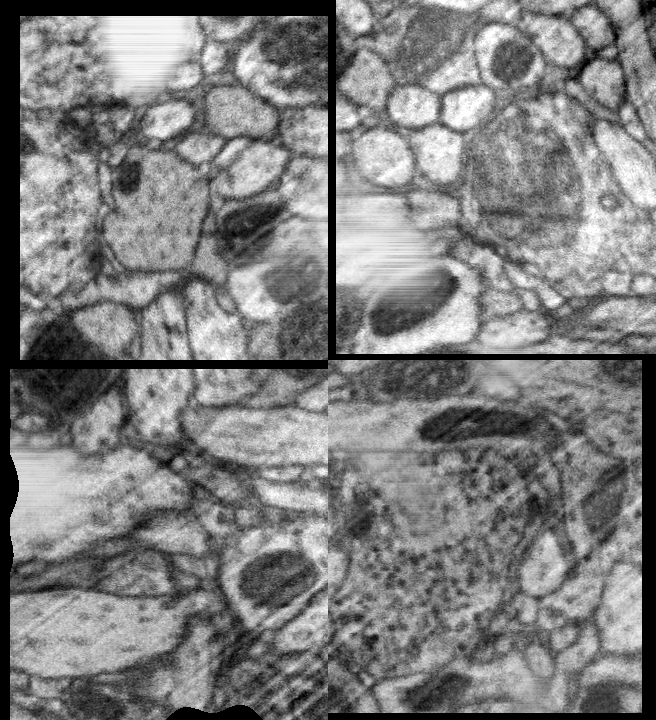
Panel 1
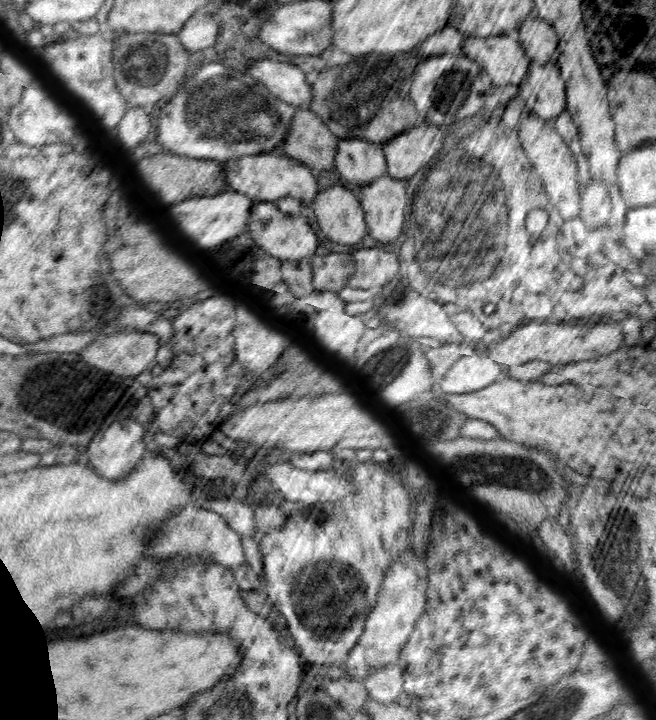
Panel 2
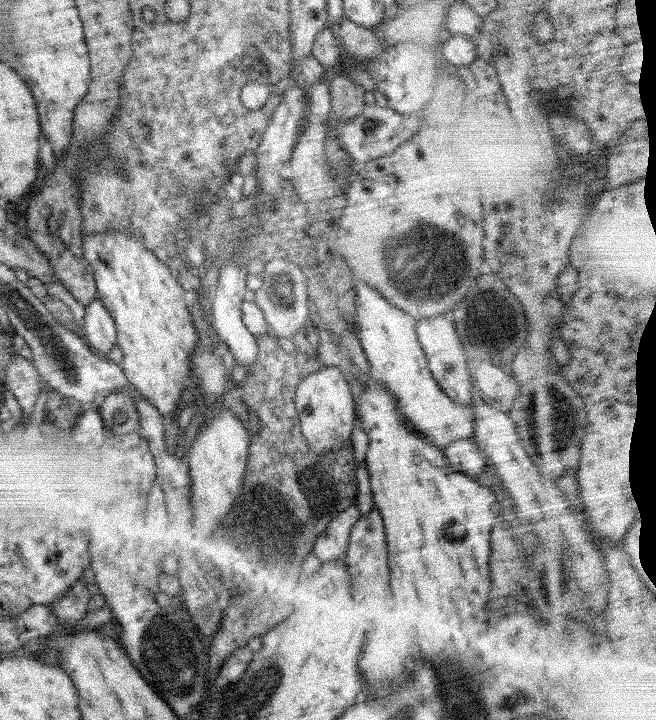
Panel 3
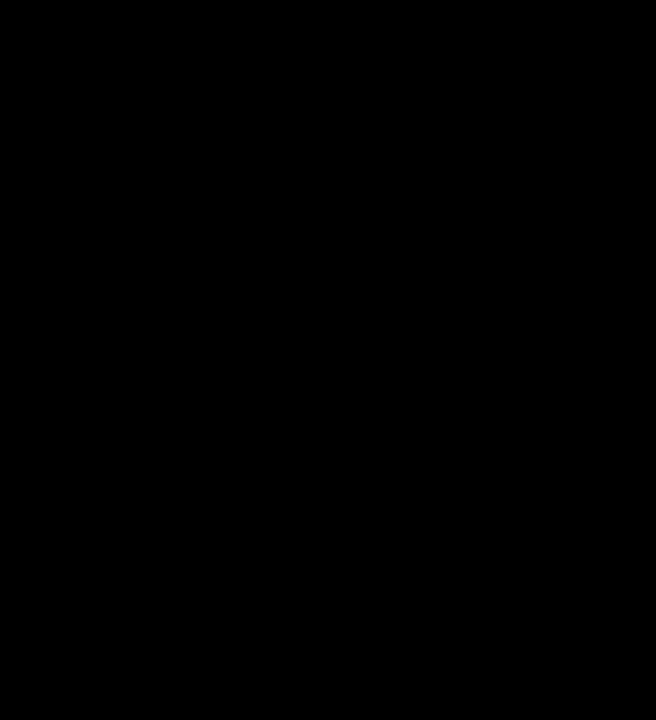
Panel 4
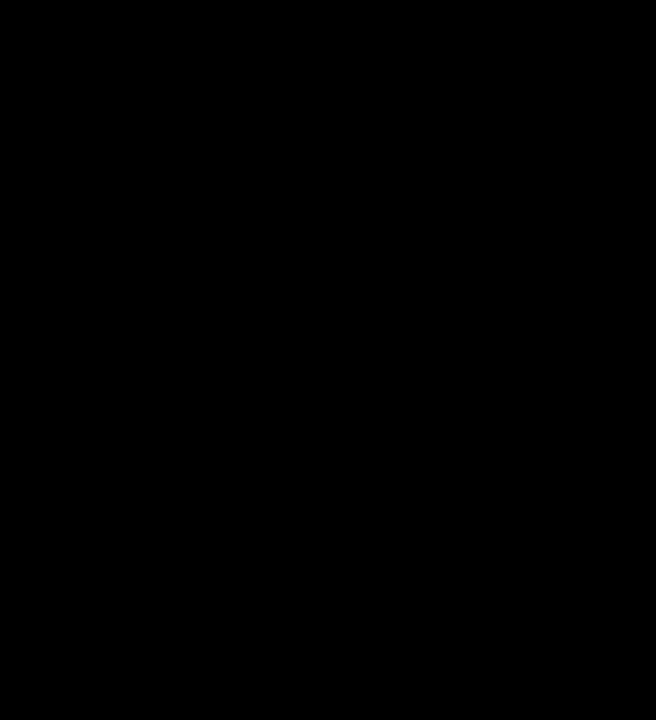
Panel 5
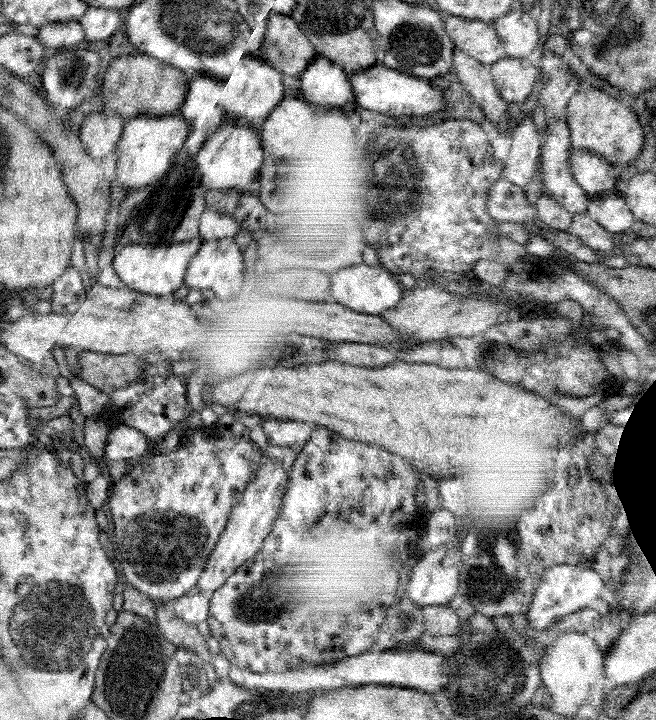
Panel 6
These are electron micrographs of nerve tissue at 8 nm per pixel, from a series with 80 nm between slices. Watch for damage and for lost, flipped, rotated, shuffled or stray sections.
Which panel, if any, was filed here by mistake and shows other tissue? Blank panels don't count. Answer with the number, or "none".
3

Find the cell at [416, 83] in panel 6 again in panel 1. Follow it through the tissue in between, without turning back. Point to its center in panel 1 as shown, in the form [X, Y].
[463, 110]

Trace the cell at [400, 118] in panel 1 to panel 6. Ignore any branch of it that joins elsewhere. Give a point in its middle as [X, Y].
[326, 84]

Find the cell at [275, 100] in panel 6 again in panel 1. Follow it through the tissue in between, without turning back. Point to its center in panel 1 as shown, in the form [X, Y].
[316, 131]

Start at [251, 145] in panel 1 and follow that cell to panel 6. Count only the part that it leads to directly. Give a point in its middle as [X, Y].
[146, 151]

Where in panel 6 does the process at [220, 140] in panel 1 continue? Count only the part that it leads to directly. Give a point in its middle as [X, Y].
[102, 133]

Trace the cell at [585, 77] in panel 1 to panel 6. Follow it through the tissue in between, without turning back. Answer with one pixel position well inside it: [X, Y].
[514, 77]

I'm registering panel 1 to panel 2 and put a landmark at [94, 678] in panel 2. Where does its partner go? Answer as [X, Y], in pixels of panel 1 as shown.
[28, 625]

